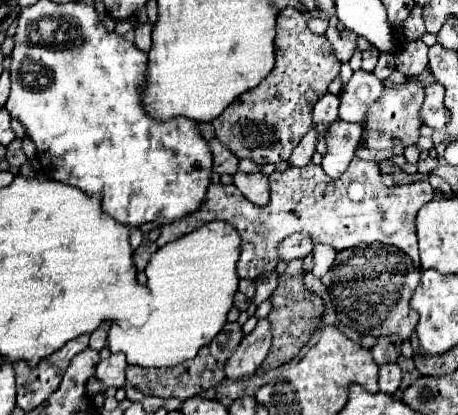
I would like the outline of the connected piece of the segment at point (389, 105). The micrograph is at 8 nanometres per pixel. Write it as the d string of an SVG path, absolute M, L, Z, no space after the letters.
M407 79L397 89L385 89L379 101L367 111L367 121L365 121L367 129L363 133L363 143L371 149L391 149L391 139L399 137L403 139L405 147L413 145L419 137L419 127L421 127L419 109L421 109L423 97L425 97L425 89L419 87L415 79Z

